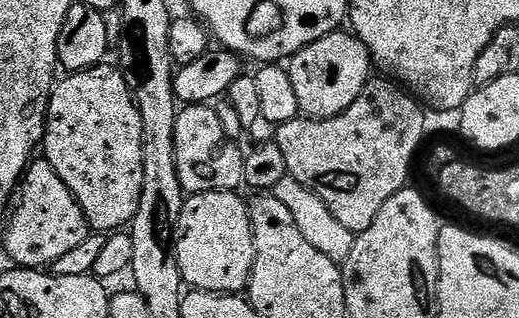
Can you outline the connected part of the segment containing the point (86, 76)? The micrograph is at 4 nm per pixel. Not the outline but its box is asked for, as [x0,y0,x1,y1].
[43,63,143,235]

